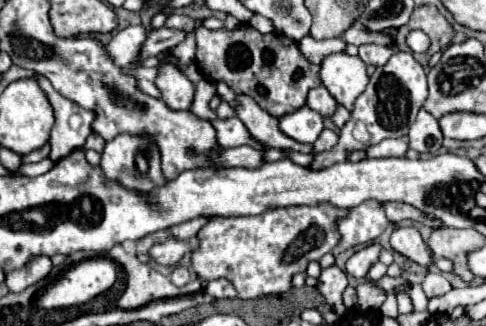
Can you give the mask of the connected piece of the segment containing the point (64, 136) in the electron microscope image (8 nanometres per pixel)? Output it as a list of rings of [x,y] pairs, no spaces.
[[[34,75],[34,79],[42,87],[42,91],[48,95],[48,99],[54,107],[56,123],[54,123],[54,129],[50,135],[52,151],[48,157],[56,163],[58,159],[72,153],[72,149],[84,147],[86,137],[92,133],[92,127],[90,127],[92,113],[88,113],[86,109],[80,109],[78,105],[72,105],[72,101],[68,101],[60,93],[56,93],[46,77]]]

